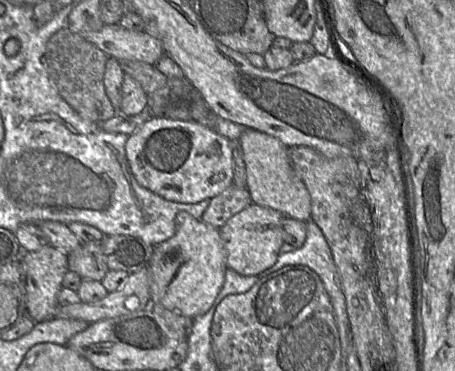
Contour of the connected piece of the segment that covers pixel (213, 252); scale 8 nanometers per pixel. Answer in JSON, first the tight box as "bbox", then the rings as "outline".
{"bbox":[147,211,228,319],"outline":[[[181,211],[177,214],[175,223],[175,235],[154,246],[153,254],[147,263],[151,275],[151,302],[194,319],[212,307],[223,287],[228,269],[226,252],[219,229],[202,219],[196,219]]]}

